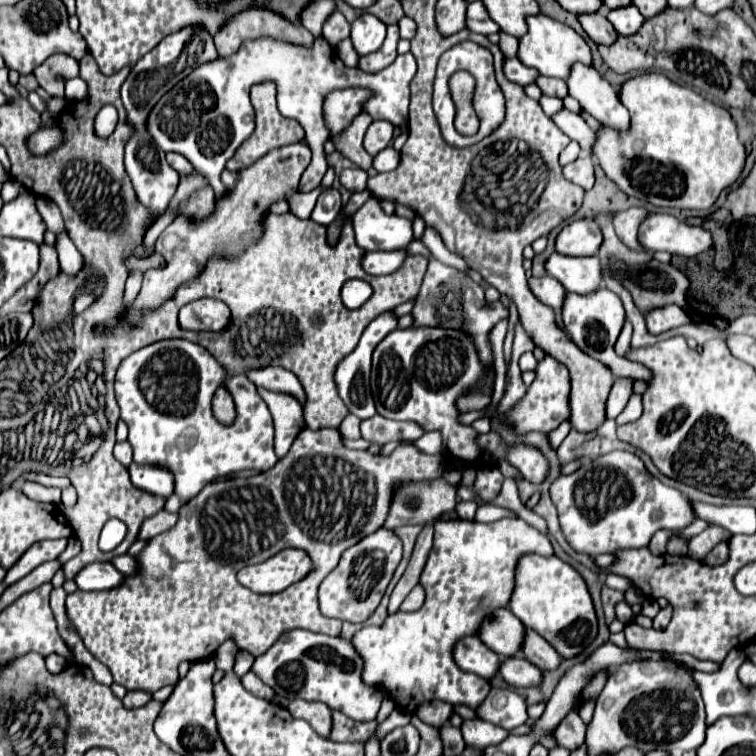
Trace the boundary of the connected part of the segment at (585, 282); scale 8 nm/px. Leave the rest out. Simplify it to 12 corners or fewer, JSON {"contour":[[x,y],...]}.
{"contour":[[553,252],[545,270],[567,292],[587,294],[601,284],[597,256]]}

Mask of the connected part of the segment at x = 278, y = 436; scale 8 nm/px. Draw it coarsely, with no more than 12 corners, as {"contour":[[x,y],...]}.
{"contour":[[259,388],[275,426],[275,454],[283,458],[305,428],[301,404],[285,392]]}

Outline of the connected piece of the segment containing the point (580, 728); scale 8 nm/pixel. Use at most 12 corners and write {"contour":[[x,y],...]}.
{"contour":[[577,710],[553,730],[559,746],[575,750],[585,742],[585,722]]}

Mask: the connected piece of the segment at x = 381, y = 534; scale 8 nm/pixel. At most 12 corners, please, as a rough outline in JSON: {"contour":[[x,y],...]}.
{"contour":[[381,528],[319,584],[327,618],[365,622],[401,560]]}

